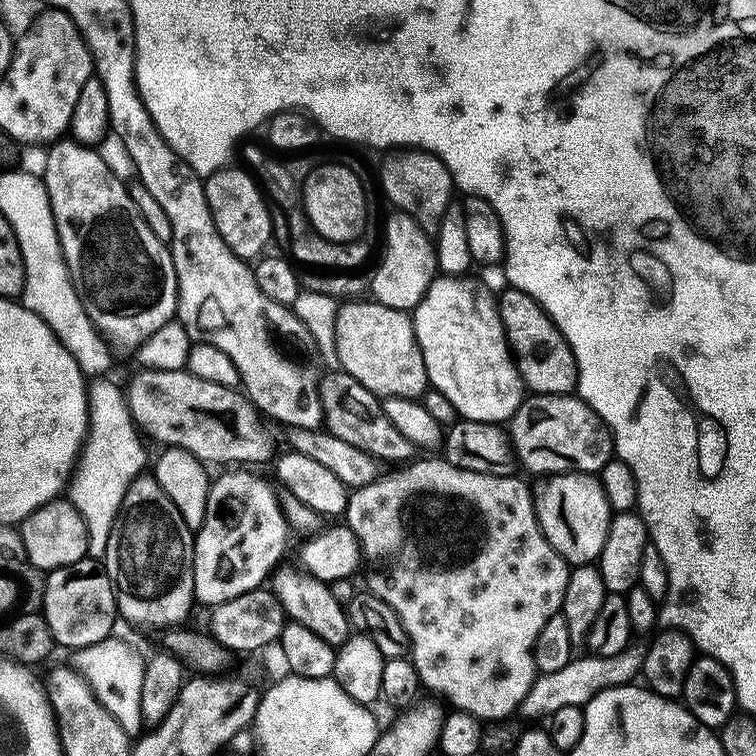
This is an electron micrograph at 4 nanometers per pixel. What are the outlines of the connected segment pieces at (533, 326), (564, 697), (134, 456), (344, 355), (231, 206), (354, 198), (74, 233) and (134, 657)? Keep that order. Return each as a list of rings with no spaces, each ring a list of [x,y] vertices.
[[[511,286],[505,289],[505,292],[499,293],[498,296],[500,320],[504,323],[504,335],[511,355],[516,361],[516,367],[520,370],[520,379],[524,381],[527,391],[541,396],[569,395],[576,388],[577,373],[572,347],[568,345],[566,338],[558,330],[558,326],[548,317],[548,311],[534,298],[530,298],[530,294]]]
[[[641,644],[636,648],[629,646],[616,655],[584,654],[582,658],[573,657],[561,670],[543,673],[533,681],[532,688],[518,707],[519,715],[522,714],[528,718],[534,716],[546,718],[562,706],[583,706],[604,689],[625,687],[633,683],[634,676],[637,677],[643,671],[644,658],[647,653],[647,647]]]
[[[96,378],[87,385],[88,431],[66,488],[67,499],[86,522],[88,556],[93,558],[103,558],[106,554],[106,542],[122,506],[122,498],[130,482],[145,469],[144,448],[140,445],[142,436],[133,421],[125,393],[121,385],[119,388],[108,379]]]
[[[360,298],[355,302],[344,302],[337,307],[336,310],[336,349],[338,350],[338,358],[340,359],[340,368],[343,371],[348,372],[355,378],[355,380],[361,384],[366,390],[370,390],[372,395],[377,398],[387,398],[389,396],[397,396],[398,398],[406,398],[407,400],[414,400],[423,397],[426,389],[429,387],[428,371],[424,365],[424,359],[422,358],[422,350],[418,346],[416,341],[416,332],[412,329],[412,318],[407,311],[399,308],[391,308],[385,304],[378,304],[375,302],[369,302],[367,299]]]
[[[222,167],[204,180],[206,202],[209,204],[217,234],[225,240],[226,246],[234,255],[248,262],[267,249],[264,247],[272,236],[272,216],[268,213],[270,204],[251,171],[243,172],[240,168],[232,167]]]
[[[320,164],[305,180],[302,180],[304,209],[312,228],[322,238],[345,244],[348,240],[358,240],[365,235],[364,227],[368,224],[368,196],[364,193],[364,184],[356,177],[352,168],[344,164]]]
[[[61,138],[55,141],[47,149],[47,152],[48,161],[44,164],[42,179],[50,198],[52,217],[56,223],[56,233],[60,239],[60,249],[64,252],[68,276],[72,279],[72,285],[82,302],[82,306],[86,310],[86,314],[89,316],[92,308],[96,308],[96,312],[100,312],[100,316],[120,316],[120,320],[132,320],[132,316],[144,316],[144,312],[152,312],[152,308],[156,308],[156,304],[160,304],[160,300],[164,300],[164,292],[168,292],[168,288],[176,288],[175,266],[172,261],[169,245],[165,241],[159,240],[154,234],[154,230],[150,230],[150,226],[144,221],[142,214],[138,210],[138,206],[132,200],[131,191],[126,187],[126,184],[124,188],[123,182],[112,173],[111,166],[96,153],[99,151],[95,147],[78,144],[71,138]]]
[[[111,636],[94,645],[75,649],[71,667],[83,677],[100,705],[122,726],[129,736],[136,736],[143,729],[141,718],[142,678],[145,661],[126,642]]]

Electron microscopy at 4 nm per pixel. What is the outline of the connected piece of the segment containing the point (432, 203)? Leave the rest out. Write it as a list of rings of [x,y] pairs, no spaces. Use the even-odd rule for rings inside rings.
[[[411,146],[385,156],[388,157],[380,164],[380,184],[384,187],[389,202],[393,204],[391,207],[414,218],[424,233],[435,237],[442,222],[442,214],[446,214],[448,205],[454,200],[454,185],[448,168],[431,152]]]

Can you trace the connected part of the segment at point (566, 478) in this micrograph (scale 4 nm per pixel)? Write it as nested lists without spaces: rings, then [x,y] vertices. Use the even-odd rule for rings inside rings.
[[[567,471],[561,476],[550,477],[545,482],[544,489],[538,492],[536,516],[552,549],[564,557],[569,565],[591,565],[599,561],[600,551],[606,542],[610,509],[606,494],[595,475]]]

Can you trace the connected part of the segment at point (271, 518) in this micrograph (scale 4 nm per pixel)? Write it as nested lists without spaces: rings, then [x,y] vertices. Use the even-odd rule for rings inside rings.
[[[224,472],[211,481],[206,502],[206,518],[200,528],[195,529],[194,539],[194,597],[207,606],[215,606],[230,598],[238,598],[238,594],[246,594],[261,587],[271,577],[280,555],[288,544],[290,526],[284,518],[278,503],[277,493],[268,489],[264,480],[251,476],[248,472]]]

